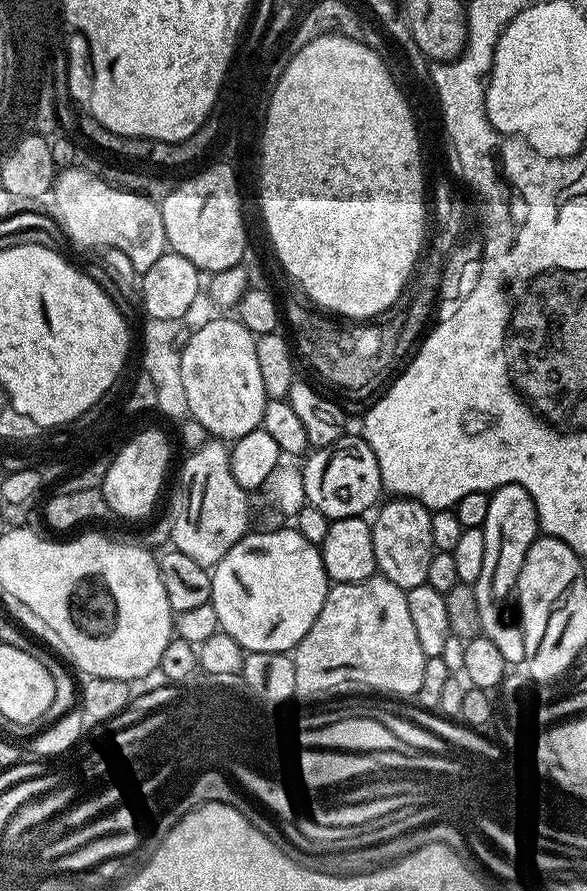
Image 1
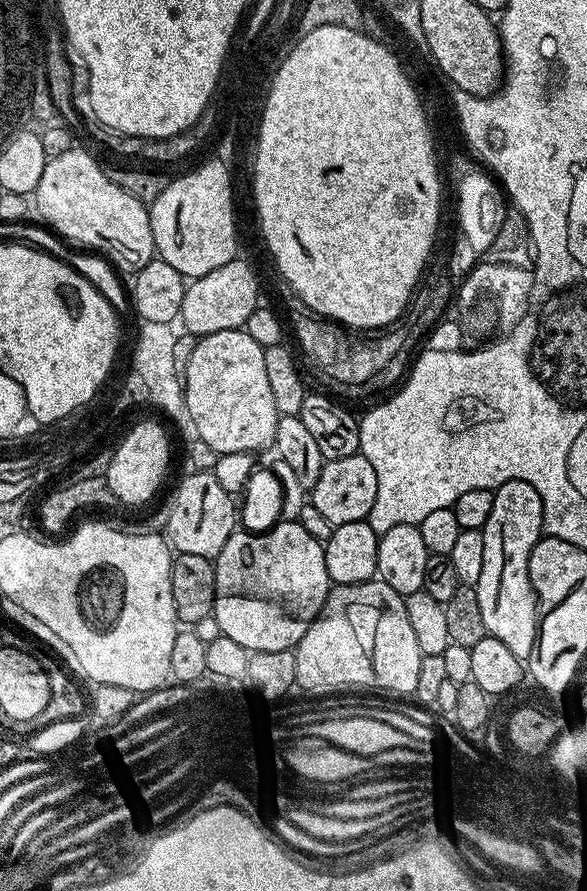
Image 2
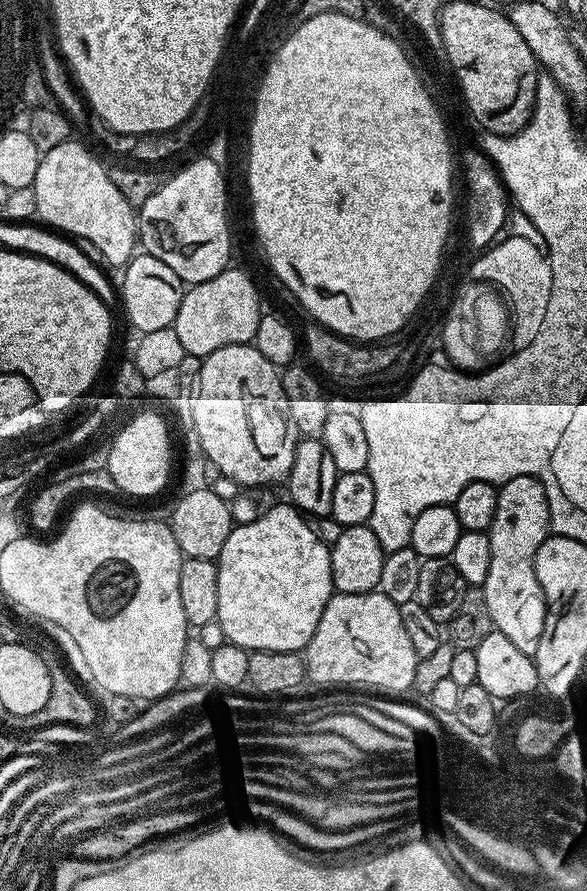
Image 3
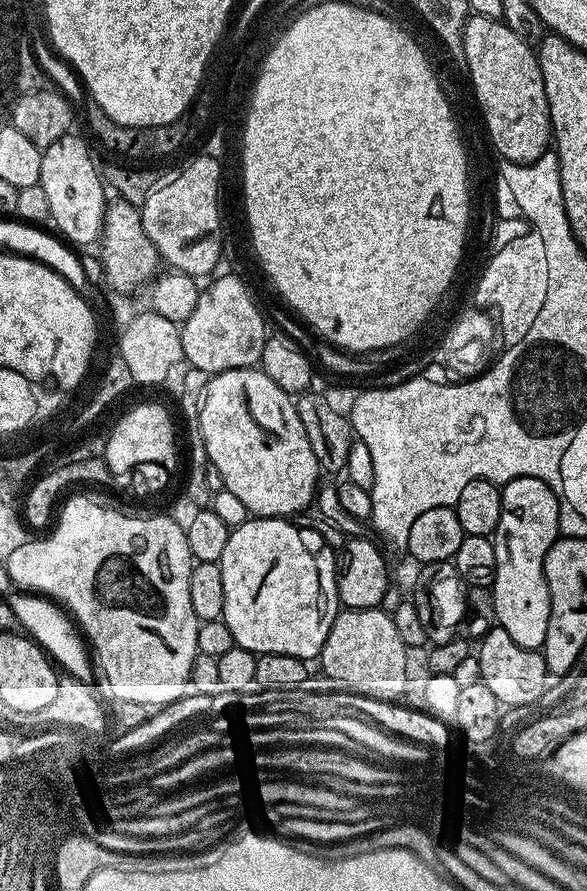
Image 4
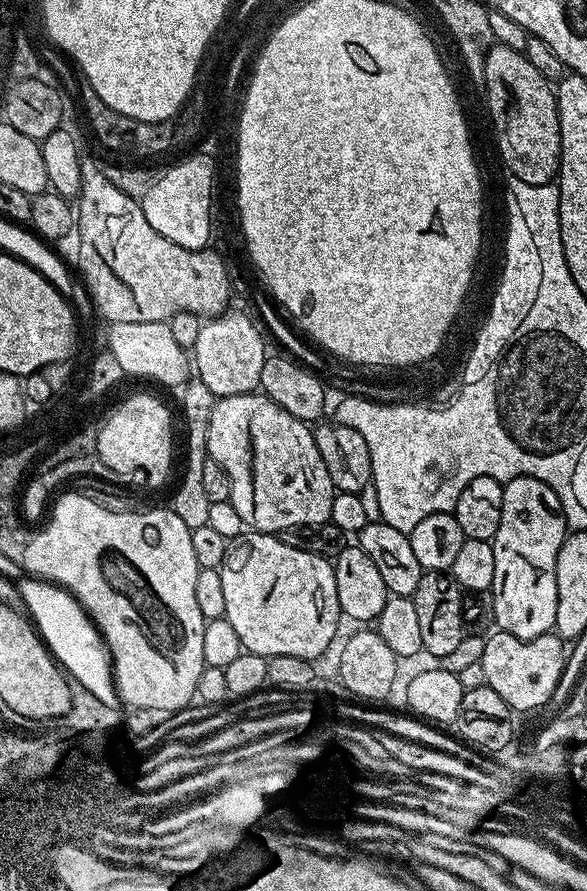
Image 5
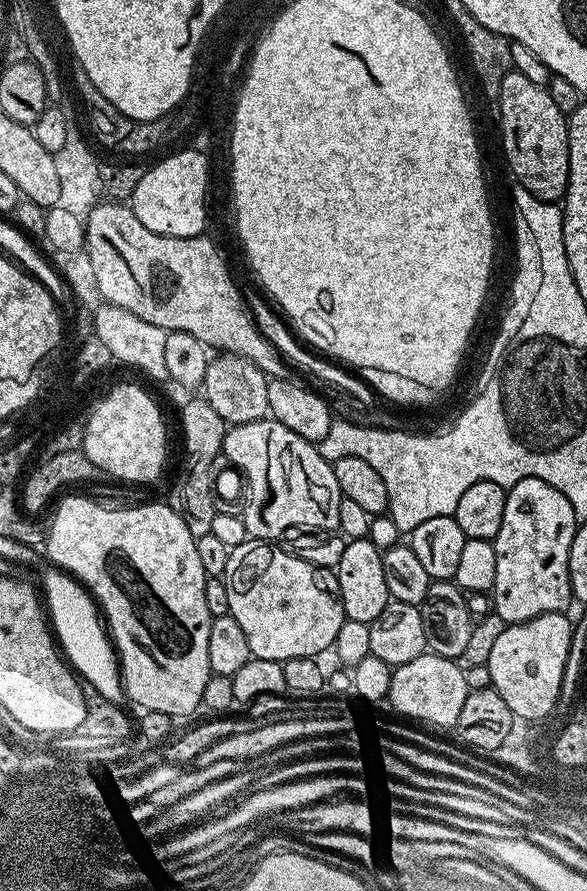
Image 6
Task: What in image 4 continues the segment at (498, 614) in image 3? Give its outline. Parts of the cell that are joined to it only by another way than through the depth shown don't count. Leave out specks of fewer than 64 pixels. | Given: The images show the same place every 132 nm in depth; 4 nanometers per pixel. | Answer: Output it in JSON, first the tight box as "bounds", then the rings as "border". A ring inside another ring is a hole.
{"bounds":[490,476,561,650],"border":[[[516,476],[510,483],[503,485],[500,501],[502,514],[494,533],[496,577],[490,589],[496,611],[496,624],[504,628],[506,634],[510,634],[514,642],[518,642],[518,646],[540,650],[544,646],[546,626],[550,618],[550,594],[544,577],[544,559],[552,543],[561,535],[560,503],[554,490],[550,490],[546,482],[533,476]]]}

